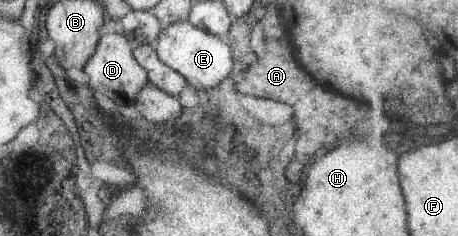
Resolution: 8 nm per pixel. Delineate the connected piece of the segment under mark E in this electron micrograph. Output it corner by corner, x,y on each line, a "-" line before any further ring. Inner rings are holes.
187,20
161,28
152,47
162,64
178,72
200,94
205,94
208,88
218,89
218,84
236,67
233,52
223,38
192,26

